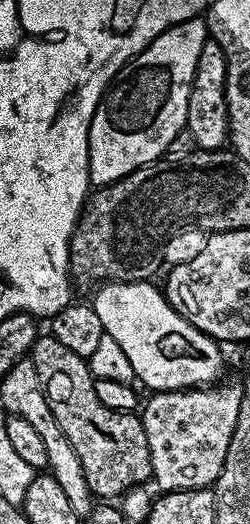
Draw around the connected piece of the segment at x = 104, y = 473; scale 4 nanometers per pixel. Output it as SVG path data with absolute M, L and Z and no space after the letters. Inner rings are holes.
M51 333L38 334L33 342L31 358L35 365L35 373L39 373L39 385L43 389L43 397L47 397L47 405L51 413L55 413L55 421L59 421L59 429L63 429L63 437L71 443L79 462L83 467L83 476L94 496L105 501L113 501L124 496L126 491L138 485L145 485L152 480L151 449L147 445L147 433L143 429L140 418L128 411L112 411L99 401L99 393L95 393L95 379L86 359L79 353L71 353L67 345L55 341Z

